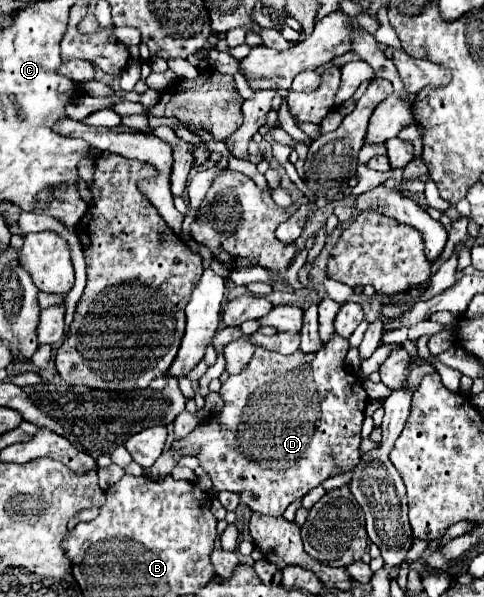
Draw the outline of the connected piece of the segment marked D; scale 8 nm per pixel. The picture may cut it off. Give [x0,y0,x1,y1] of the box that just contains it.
[172,332,368,516]

